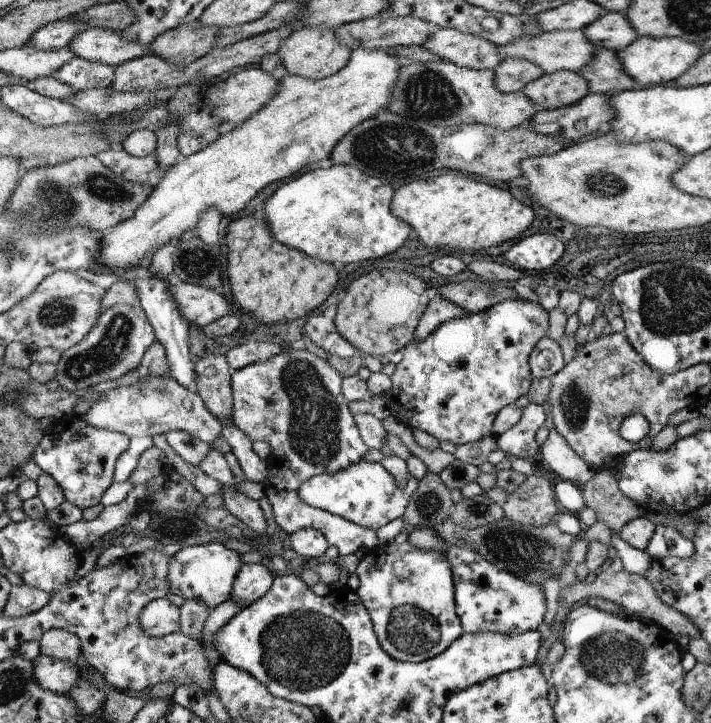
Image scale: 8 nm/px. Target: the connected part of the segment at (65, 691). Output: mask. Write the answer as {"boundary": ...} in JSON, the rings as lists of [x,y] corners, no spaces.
{"boundary":[[[39,654],[34,660],[34,676],[42,688],[59,695],[68,695],[81,678],[75,662],[53,659]]]}

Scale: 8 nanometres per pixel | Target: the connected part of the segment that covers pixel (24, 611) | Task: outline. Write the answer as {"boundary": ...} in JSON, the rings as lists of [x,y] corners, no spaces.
{"boundary":[[[26,583],[21,586],[13,586],[5,604],[4,615],[6,617],[24,618],[29,614],[39,611],[46,603],[60,591],[44,592]]]}

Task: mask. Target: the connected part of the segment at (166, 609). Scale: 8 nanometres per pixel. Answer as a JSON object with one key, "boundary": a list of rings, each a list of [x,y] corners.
{"boundary":[[[166,597],[150,601],[140,614],[140,626],[150,637],[165,637],[179,631],[180,609]]]}

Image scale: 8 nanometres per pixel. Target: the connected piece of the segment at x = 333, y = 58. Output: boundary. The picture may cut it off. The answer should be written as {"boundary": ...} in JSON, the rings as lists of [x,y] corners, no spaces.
{"boundary":[[[306,27],[285,38],[280,43],[279,51],[276,54],[290,75],[317,81],[342,70],[347,65],[351,52],[335,35],[334,30],[324,27]]]}

